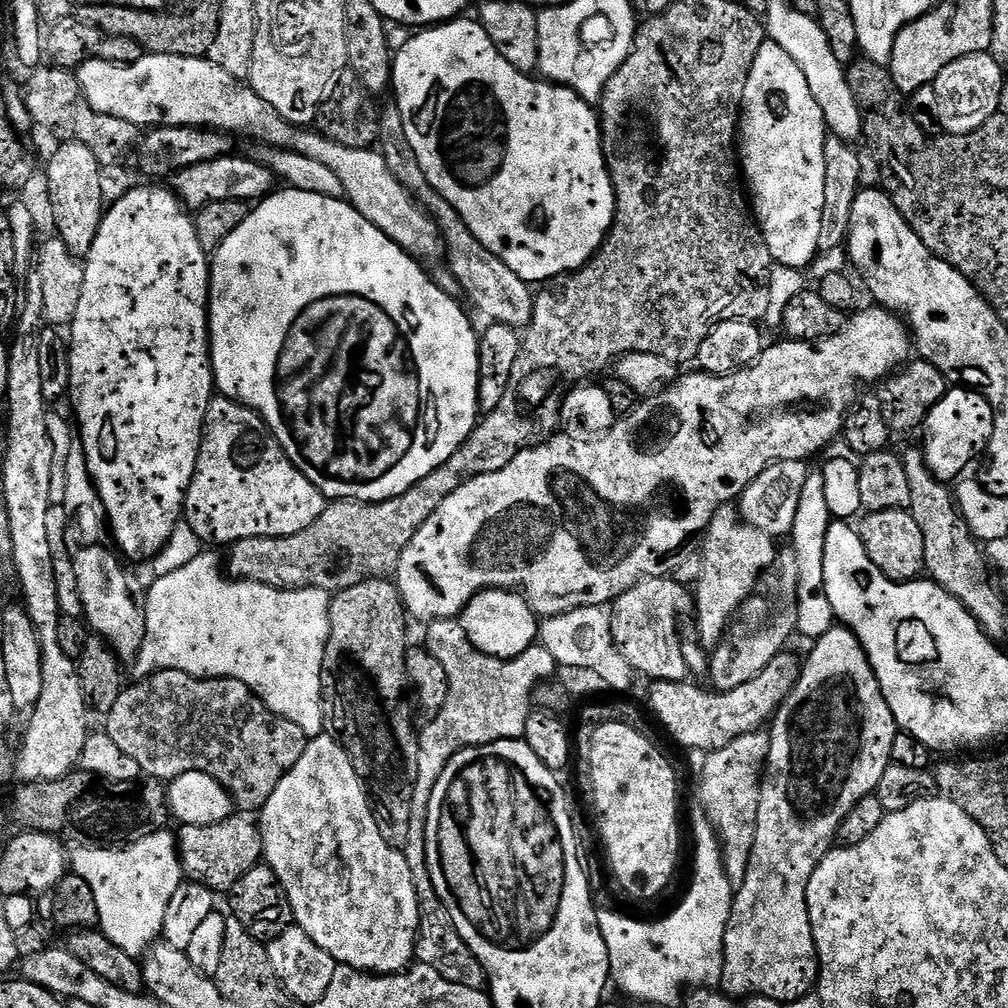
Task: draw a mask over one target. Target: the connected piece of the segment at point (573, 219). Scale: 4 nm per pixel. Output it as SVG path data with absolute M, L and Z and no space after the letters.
M457 18L435 26L425 27L417 31L395 53L392 61L391 91L396 91L394 103L402 114L402 126L406 126L406 138L410 138L410 146L414 146L414 154L422 170L429 180L430 186L458 210L462 222L518 278L522 278L529 286L540 286L557 276L567 276L569 272L576 272L582 265L592 259L592 255L604 245L612 223L616 217L616 191L612 185L612 179L608 173L608 167L604 161L604 139L600 136L600 117L597 109L588 104L574 90L564 87L563 84L553 84L535 75L519 72L490 42L490 34L475 19Z

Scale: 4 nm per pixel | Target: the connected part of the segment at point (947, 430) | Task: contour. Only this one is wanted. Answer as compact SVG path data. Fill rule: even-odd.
M963 386L949 387L948 393L930 410L924 422L922 451L937 480L953 482L968 468L976 455L987 449L996 429L996 415L981 392Z

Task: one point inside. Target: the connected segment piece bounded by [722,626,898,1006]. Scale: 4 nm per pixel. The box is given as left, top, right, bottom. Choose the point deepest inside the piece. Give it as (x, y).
(832, 739)

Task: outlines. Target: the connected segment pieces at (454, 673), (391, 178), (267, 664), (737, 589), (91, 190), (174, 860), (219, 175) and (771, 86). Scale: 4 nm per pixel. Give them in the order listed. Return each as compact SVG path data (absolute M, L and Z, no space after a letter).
M459 619L433 620L427 628L426 647L446 669L448 697L446 706L442 706L440 713L431 717L425 723L428 725L421 727L418 732L418 778L410 810L410 838L408 845L402 850L404 857L408 859L420 907L420 933L416 935L415 959L438 970L438 974L442 974L446 982L483 989L486 984L484 967L472 955L466 942L462 942L430 878L426 862L426 818L430 794L454 754L467 748L479 748L482 744L493 744L499 740L519 740L523 737L526 718L534 711L532 692L543 680L551 680L557 675L558 665L554 654L550 654L550 650L546 650L539 642L512 660L499 660L482 654L482 650L478 650L472 645L470 638L466 638L466 630L462 630Z
M145 54L141 60L133 64L111 64L110 62L102 62L101 60L88 60L85 64L75 69L74 75L80 87L80 93L86 98L86 102L90 102L90 106L94 106L94 110L98 110L98 114L110 114L110 118L122 118L126 122L141 126L167 125L170 128L203 128L219 130L225 134L245 132L246 135L260 140L256 142L263 142L272 148L289 148L298 154L306 154L306 158L314 158L317 162L323 162L329 170L334 170L334 174L338 174L338 178L342 178L342 186L344 187L344 194L348 203L356 207L358 214L362 214L362 218L366 218L366 222L374 222L374 226L378 226L378 230L382 230L386 234L386 238L390 238L395 244L402 246L410 255L416 257L421 262L429 262L428 260L443 261L445 259L444 240L440 236L440 228L433 222L431 216L413 200L411 194L402 186L402 182L398 182L398 178L390 172L390 166L386 166L386 158L379 150L373 150L372 148L347 148L338 142L330 142L330 138L323 136L319 130L301 130L286 118L282 118L282 114L278 114L278 110L274 110L274 106L262 102L262 98L252 89L251 83L236 80L234 74L226 74L226 70L222 70L222 66L218 66L210 59L202 56L153 56Z
M186 522L176 525L174 534L168 540L168 545L162 549L157 556L153 556L150 561L152 572L156 576L160 576L152 584L152 589L148 592L148 600L143 601L144 613L146 614L146 638L142 642L139 654L136 655L134 667L136 667L136 676L143 678L151 676L154 672L162 670L182 670L182 674L190 674L197 676L203 680L241 680L251 692L274 714L278 714L282 718L286 718L290 722L294 722L294 726L298 726L304 731L305 736L315 738L325 735L324 728L324 712L326 716L326 700L320 697L320 684L322 685L322 677L324 674L324 655L326 654L326 642L328 641L328 606L330 603L329 593L323 592L321 588L298 588L295 590L285 590L283 588L271 588L265 584L259 584L256 580L237 580L229 578L222 574L222 560L215 556L215 551L204 550L200 556L200 548L202 549L202 541L198 538L198 534L194 534L194 530L190 530L190 526Z
M725 506L716 511L708 531L702 536L704 556L702 555L700 560L700 579L694 584L694 616L697 616L696 632L700 635L698 643L701 648L715 650L720 647L722 637L728 625L732 623L736 611L757 591L762 577L775 565L778 559L776 544L777 541L766 535L763 530L755 528L753 524L747 524L735 507Z
M64 142L59 147L60 149L49 158L46 166L50 202L53 203L56 223L55 235L62 242L66 242L66 250L70 250L70 254L77 258L87 258L106 211L104 180L100 177L102 166L98 158L94 158L94 154L86 150L86 146Z
M160 829L134 844L121 846L117 849L77 847L71 851L69 857L69 867L73 875L86 879L91 890L94 891L99 912L99 931L110 938L120 950L125 950L126 954L137 958L143 957L161 937L166 907L184 883L178 840L175 833L171 832L169 829Z
M227 154L216 160L190 165L188 168L179 169L171 177L171 191L175 192L180 203L188 210L199 210L210 202L226 202L227 200L247 200L259 202L266 196L272 195L278 181L270 169L264 164L259 164L254 158L248 160L244 156Z
M765 39L746 78L738 129L738 156L742 161L743 179L754 197L755 219L776 264L804 270L820 252L818 234L822 231L822 206L826 206L826 142L829 135L822 106L814 102L806 74L802 74L798 62L794 62L782 46Z

